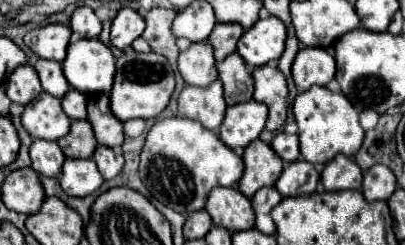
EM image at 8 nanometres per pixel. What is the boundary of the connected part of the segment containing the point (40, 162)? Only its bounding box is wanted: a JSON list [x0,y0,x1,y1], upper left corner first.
[30,139,66,177]

